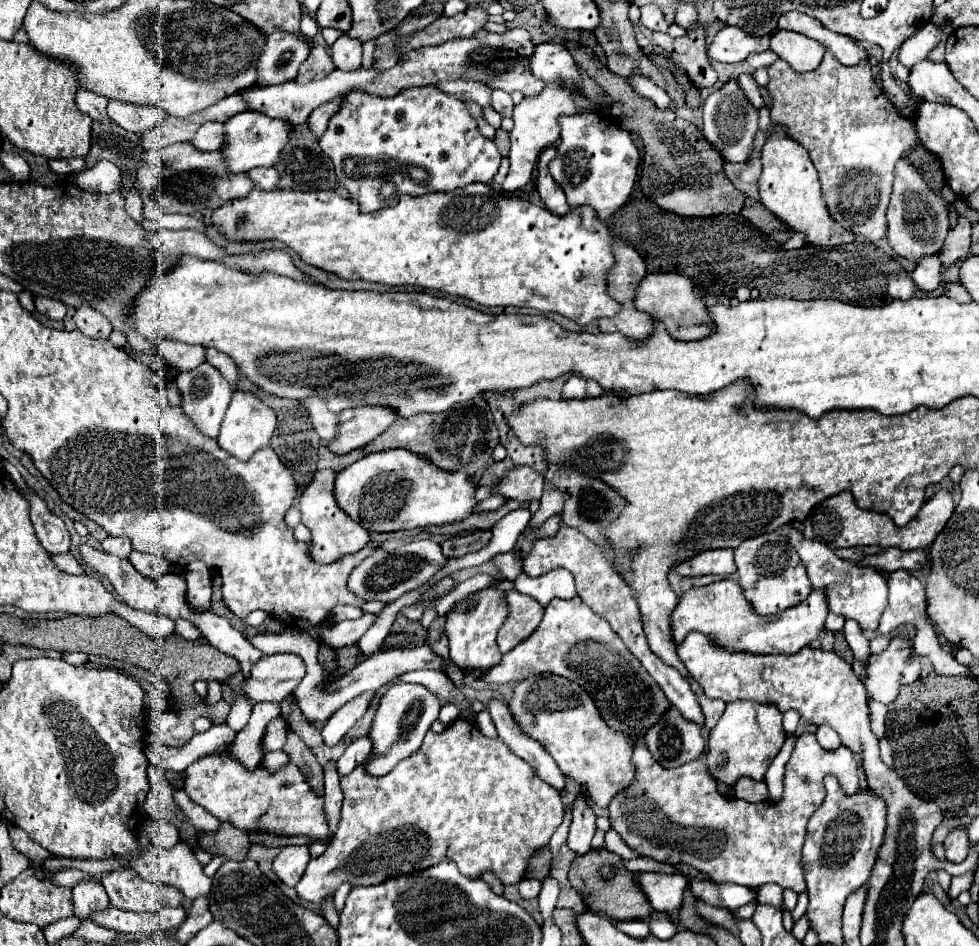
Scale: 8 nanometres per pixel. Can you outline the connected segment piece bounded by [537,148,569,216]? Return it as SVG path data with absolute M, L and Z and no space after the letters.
M547 148L543 154L541 154L541 160L539 160L539 178L537 178L537 192L541 194L545 206L549 212L553 214L559 214L559 216L565 216L569 212L569 204L563 196L563 190L559 188L559 184L555 184L555 180L551 178L549 170L547 170L547 164L555 158L555 148Z

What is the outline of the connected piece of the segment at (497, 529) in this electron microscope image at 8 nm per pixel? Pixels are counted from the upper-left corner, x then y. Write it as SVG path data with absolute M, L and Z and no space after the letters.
M519 508L519 510L513 510L509 512L503 520L499 520L495 526L493 526L493 538L489 542L489 546L503 546L503 544L517 544L517 538L519 534L527 528L527 522L531 520L531 514L529 510L525 508Z

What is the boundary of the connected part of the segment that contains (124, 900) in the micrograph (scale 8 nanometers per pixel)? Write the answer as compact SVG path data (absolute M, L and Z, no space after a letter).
M117 870L103 876L111 906L131 912L155 912L163 906L181 906L183 894L171 886L143 882L131 870Z

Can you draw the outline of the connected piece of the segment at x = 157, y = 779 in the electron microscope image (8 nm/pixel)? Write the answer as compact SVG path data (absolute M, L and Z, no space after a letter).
M149 764L147 780L149 780L149 794L145 800L145 812L157 820L167 820L167 822L183 820L181 808L173 798L173 788L165 778L161 778L159 766Z

